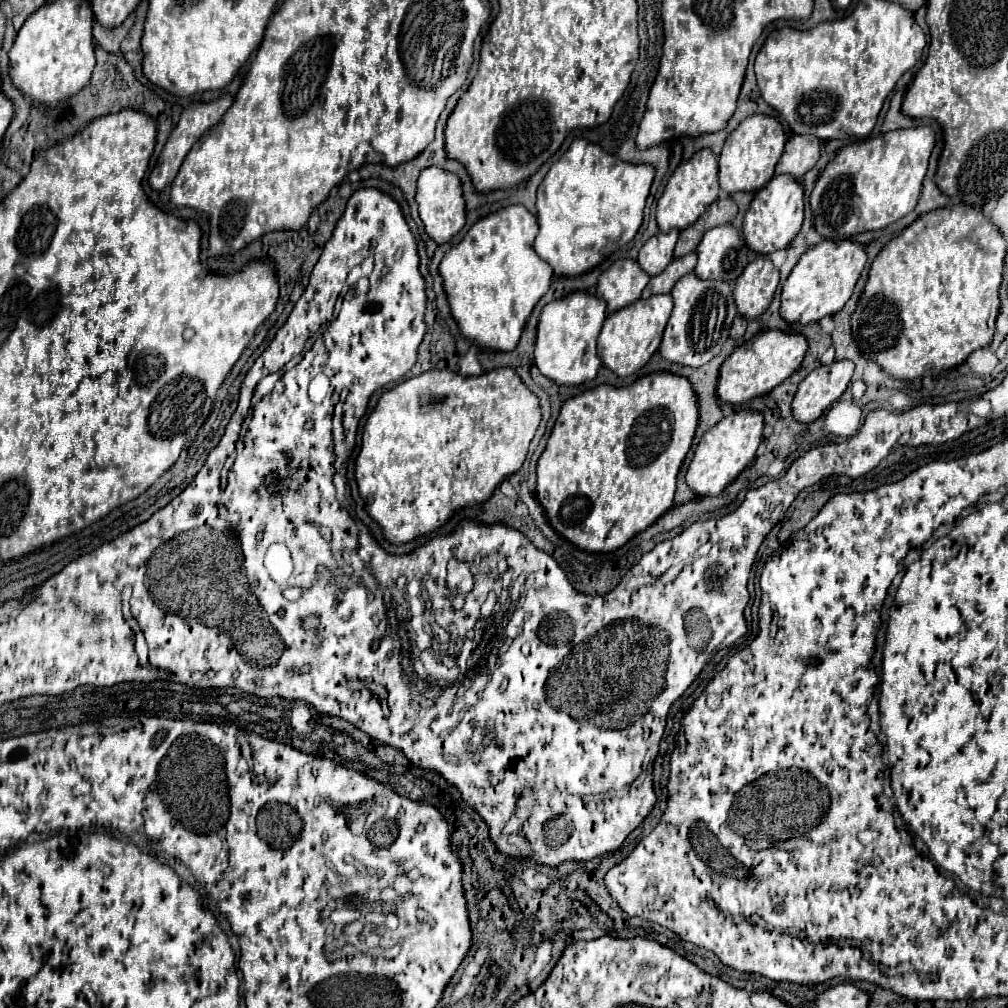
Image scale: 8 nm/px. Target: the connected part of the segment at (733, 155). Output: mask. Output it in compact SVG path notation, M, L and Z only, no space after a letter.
M752 115L750 119L744 119L738 125L738 129L728 135L724 149L720 153L720 159L718 159L720 189L726 193L762 189L774 177L774 167L780 155L784 153L784 145L786 145L786 135L778 119L768 115Z

